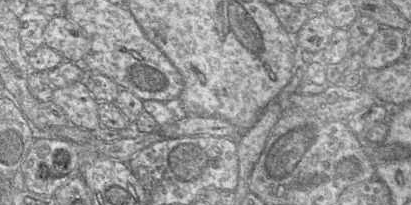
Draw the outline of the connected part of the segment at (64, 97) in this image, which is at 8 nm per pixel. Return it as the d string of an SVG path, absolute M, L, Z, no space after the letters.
M85 81L73 83L65 88L55 88L52 101L64 111L70 123L90 131L102 126L98 101L89 91Z

